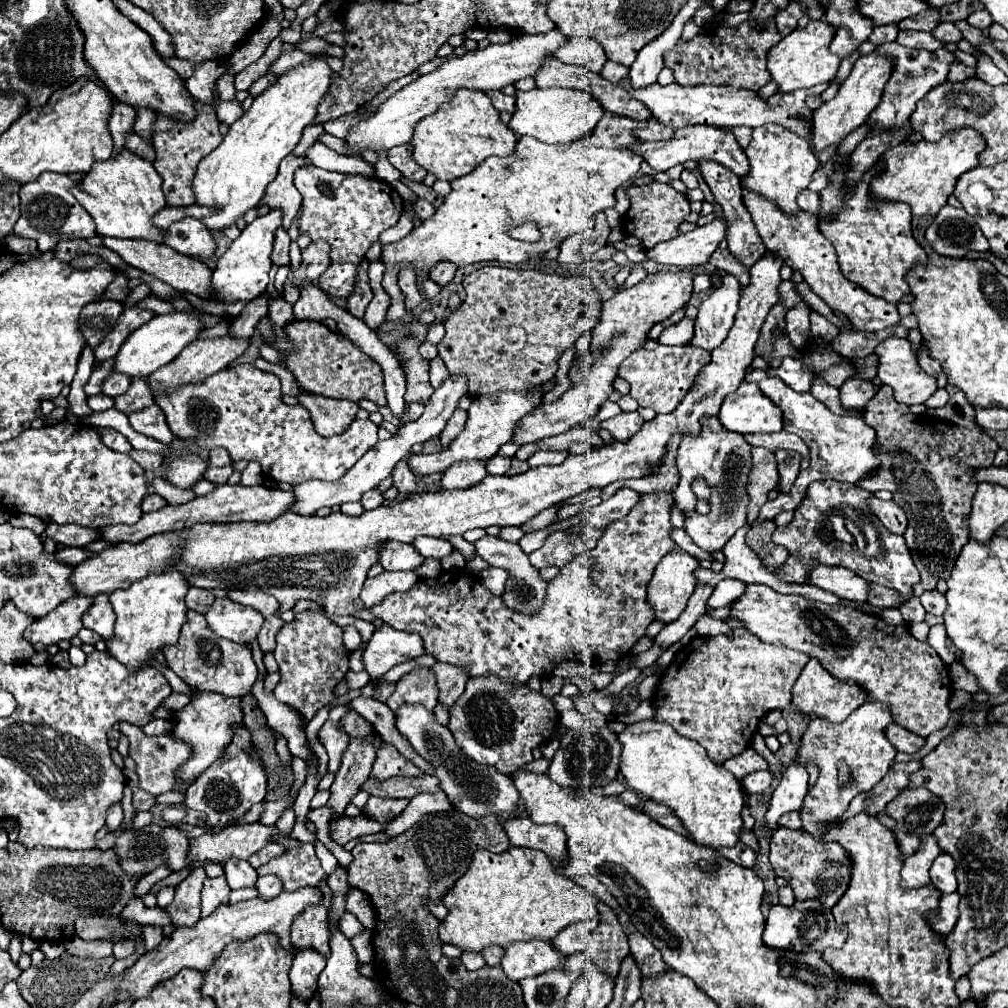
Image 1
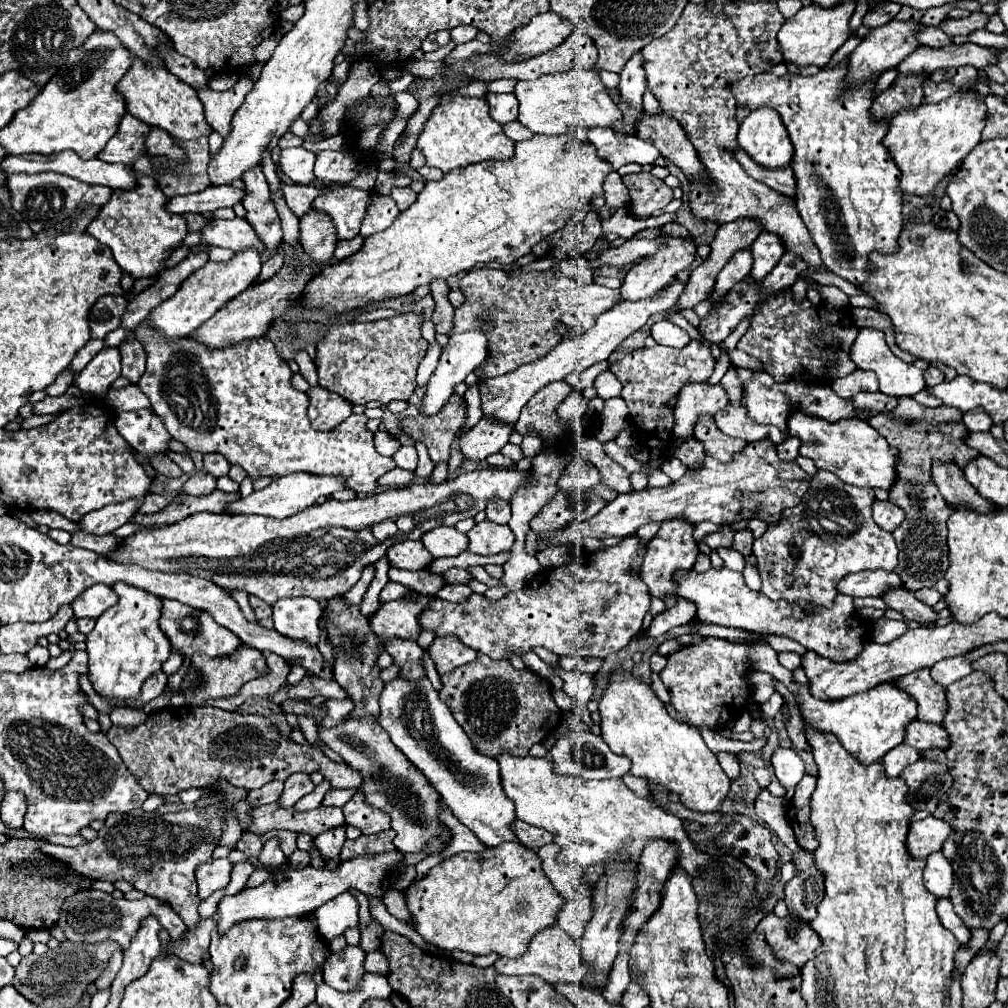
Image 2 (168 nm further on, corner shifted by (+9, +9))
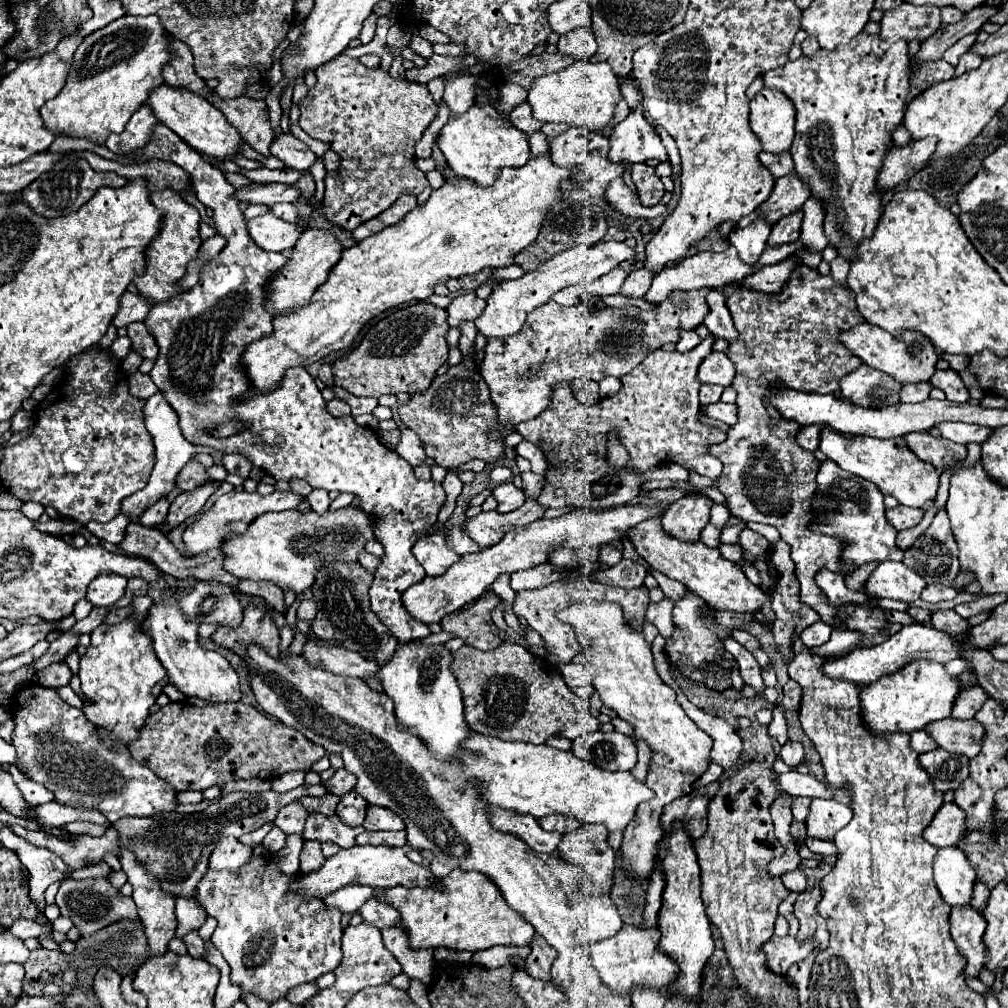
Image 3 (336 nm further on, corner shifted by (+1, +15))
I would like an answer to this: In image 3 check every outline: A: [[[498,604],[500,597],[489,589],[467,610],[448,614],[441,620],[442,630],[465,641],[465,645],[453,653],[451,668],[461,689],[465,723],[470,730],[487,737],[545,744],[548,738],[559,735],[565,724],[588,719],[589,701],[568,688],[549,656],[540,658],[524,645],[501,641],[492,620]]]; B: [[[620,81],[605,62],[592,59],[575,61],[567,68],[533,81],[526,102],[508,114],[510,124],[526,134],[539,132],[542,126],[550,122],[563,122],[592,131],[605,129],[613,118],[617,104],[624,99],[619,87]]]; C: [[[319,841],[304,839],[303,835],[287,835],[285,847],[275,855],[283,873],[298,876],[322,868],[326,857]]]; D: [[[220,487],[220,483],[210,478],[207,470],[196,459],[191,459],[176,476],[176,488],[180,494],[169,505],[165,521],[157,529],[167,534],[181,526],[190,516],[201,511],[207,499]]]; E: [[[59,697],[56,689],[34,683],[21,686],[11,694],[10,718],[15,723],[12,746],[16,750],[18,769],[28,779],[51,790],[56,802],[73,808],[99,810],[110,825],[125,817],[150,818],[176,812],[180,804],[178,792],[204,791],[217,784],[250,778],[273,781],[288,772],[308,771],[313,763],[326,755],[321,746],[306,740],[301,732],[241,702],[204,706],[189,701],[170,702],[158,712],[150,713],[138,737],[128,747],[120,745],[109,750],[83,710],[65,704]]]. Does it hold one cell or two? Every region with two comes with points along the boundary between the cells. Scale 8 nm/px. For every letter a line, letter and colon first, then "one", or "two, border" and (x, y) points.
A: two, border (502, 643), (488, 650), (479, 649), (473, 645), (465, 645)
B: two, border (526, 101), (531, 109), (531, 114), (545, 123)
C: two, border (304, 839), (299, 854), (300, 873)
D: two, border (214, 482), (207, 482), (194, 489), (180, 492)
E: two, border (128, 747), (129, 753), (139, 763), (142, 763), (166, 779), (178, 791)

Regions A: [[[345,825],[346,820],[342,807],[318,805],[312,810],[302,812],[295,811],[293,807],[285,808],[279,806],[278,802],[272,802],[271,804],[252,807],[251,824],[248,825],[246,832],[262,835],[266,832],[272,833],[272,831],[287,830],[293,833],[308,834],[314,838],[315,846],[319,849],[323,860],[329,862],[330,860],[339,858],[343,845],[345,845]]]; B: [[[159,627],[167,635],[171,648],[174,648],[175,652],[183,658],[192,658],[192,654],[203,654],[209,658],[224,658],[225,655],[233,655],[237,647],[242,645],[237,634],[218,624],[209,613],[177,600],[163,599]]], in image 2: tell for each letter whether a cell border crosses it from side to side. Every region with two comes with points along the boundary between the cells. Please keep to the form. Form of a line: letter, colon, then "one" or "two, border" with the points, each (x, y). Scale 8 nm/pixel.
A: two, border (344, 826), (339, 825), (326, 829), (314, 839)
B: one

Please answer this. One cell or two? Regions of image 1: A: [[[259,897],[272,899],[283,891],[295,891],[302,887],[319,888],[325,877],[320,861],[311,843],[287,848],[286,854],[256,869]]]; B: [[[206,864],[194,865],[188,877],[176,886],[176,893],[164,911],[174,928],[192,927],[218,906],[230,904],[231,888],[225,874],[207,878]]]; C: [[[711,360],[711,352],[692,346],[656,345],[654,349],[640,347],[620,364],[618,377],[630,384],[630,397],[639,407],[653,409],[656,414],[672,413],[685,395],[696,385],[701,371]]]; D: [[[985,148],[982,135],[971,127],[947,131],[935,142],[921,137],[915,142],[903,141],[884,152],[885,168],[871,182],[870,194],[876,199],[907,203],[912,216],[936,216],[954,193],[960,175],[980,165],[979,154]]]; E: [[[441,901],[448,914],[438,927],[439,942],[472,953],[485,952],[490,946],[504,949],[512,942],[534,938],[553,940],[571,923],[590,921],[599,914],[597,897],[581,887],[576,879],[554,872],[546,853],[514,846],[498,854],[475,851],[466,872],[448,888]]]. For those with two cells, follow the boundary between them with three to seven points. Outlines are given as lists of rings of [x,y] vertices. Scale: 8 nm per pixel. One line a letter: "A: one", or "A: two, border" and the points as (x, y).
A: two, border (259, 876), (268, 873), (275, 874), (281, 881), (283, 889)
B: two, border (207, 878), (203, 882), (200, 891), (201, 917)
C: one
D: one
E: one

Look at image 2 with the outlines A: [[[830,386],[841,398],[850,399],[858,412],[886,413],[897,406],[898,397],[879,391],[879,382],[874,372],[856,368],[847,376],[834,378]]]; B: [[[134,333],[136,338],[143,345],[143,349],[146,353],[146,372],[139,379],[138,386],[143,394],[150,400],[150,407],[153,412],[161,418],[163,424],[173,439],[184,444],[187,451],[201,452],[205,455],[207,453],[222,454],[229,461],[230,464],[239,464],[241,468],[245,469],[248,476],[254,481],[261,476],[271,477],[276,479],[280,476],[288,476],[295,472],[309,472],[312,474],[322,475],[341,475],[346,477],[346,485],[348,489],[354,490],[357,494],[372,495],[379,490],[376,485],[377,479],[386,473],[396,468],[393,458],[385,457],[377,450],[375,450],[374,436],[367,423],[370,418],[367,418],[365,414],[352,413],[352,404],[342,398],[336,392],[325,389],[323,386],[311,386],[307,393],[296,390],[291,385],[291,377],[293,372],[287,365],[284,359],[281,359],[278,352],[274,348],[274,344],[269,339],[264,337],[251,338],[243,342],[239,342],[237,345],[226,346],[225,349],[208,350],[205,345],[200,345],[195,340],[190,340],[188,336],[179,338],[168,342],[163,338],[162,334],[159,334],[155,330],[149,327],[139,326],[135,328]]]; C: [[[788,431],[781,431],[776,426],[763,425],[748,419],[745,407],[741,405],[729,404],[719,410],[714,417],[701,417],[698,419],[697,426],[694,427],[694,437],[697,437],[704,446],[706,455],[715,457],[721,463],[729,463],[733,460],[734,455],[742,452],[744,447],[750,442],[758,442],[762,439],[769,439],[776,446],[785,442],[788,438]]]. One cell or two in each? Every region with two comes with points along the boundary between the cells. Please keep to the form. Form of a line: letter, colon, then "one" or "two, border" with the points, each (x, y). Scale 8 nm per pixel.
A: two, border (878, 391), (864, 390), (855, 393), (849, 398)
B: two, border (306, 393), (306, 416), (314, 429), (330, 430), (339, 425), (349, 415), (352, 415)
C: two, border (713, 417), (714, 424), (722, 432), (748, 442)

